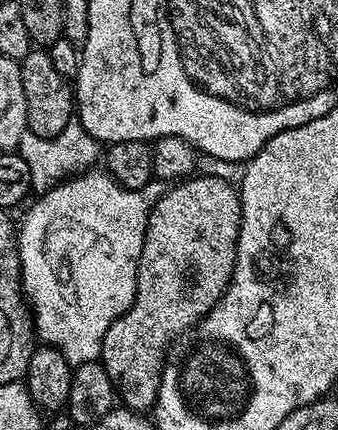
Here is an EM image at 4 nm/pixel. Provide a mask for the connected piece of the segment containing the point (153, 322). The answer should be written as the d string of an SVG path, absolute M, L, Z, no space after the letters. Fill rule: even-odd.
M192 176L178 184L172 185L170 188L164 189L163 195L157 200L156 206L148 209L147 227L145 228L143 247L141 248L141 256L139 257L135 301L132 302L131 307L111 325L109 332L105 332L105 336L103 337L103 352L101 355L101 365L105 368L109 380L115 386L118 401L122 403L126 409L136 412L147 412L154 407L155 398L159 395L159 378L163 375L163 363L168 357L167 345L171 342L171 334L179 334L182 330L187 329L187 331L190 331L192 328L198 326L199 321L218 304L221 300L221 296L226 292L227 286L230 284L231 277L233 276L233 268L235 267L237 244L239 243L239 229L241 228L242 219L243 204L240 191L236 189L234 185L226 183L225 180L204 176Z

